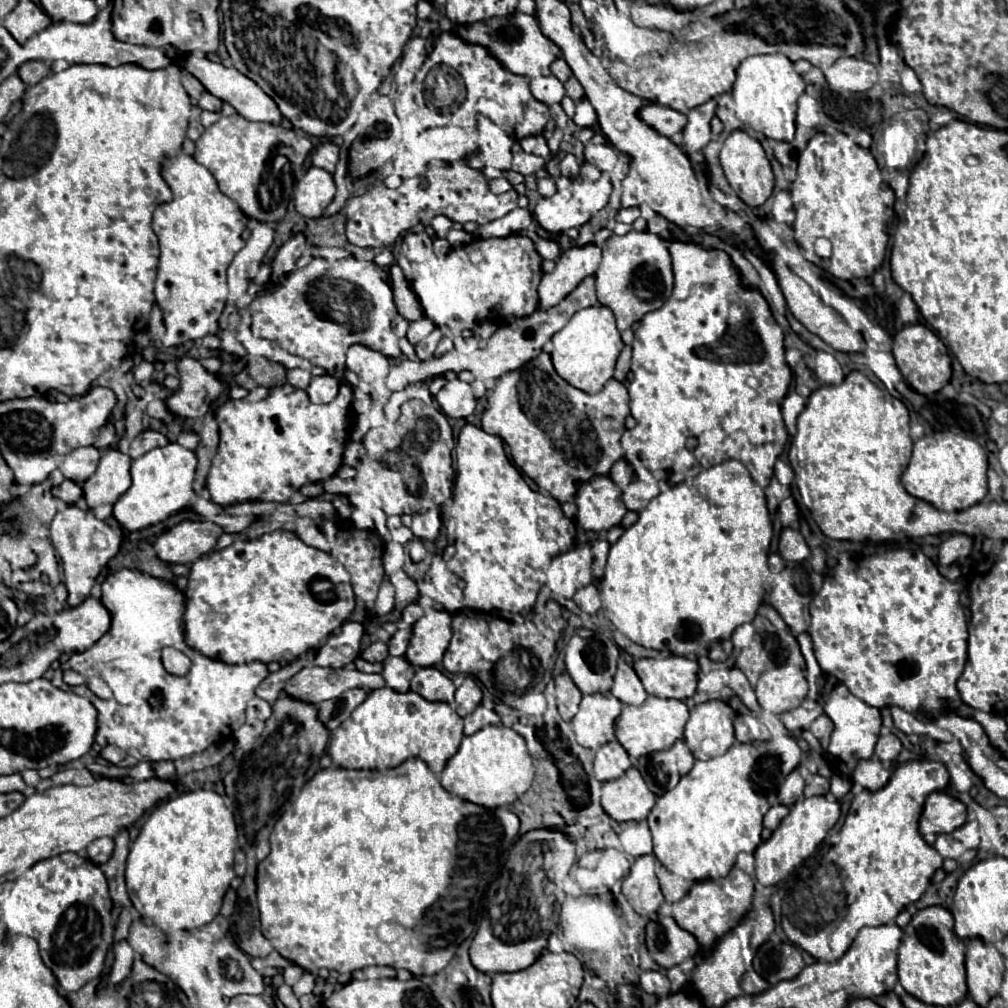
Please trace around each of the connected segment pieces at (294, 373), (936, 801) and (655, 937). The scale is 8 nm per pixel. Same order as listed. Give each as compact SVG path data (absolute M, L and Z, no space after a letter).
M292 369L292 371L288 371L288 383L292 387L304 389L310 383L310 373L304 371L304 369Z
M934 791L924 803L924 823L920 831L928 833L952 833L968 821L968 807L952 797L948 791Z
M660 917L646 925L646 947L650 957L664 969L700 953L692 933L678 927L674 917Z

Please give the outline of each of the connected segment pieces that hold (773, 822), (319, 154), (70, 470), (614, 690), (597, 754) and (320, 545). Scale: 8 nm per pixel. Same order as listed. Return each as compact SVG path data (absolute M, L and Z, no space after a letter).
M782 803L772 805L770 811L768 811L766 817L764 817L764 827L766 827L768 831L774 831L786 815L788 815L788 807L786 807L786 805L782 805Z
M322 143L314 155L312 155L312 163L314 167L320 167L320 169L326 169L328 173L334 173L336 165L340 161L340 147L334 145L334 143Z
M94 445L78 447L64 457L64 461L58 469L66 479L72 479L76 483L84 483L96 471L98 459L100 459L98 447L94 447Z
M626 663L618 665L616 675L612 679L610 693L618 701L622 701L624 705L642 705L646 701L646 697L648 697L648 693L642 687L642 681L638 679L636 671L630 665L626 665Z
M610 741L594 751L592 767L594 767L594 775L598 781L616 779L626 769L630 769L630 765L632 765L632 761L618 741Z
M298 517L296 519L296 533L298 537L306 543L306 545L312 545L316 549L322 549L322 551L328 551L328 541L324 537L324 531L320 525L316 525L312 519L308 517Z

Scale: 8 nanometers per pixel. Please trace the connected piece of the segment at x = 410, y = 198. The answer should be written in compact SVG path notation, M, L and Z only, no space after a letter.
M430 167L422 177L406 179L398 189L388 189L382 183L372 185L364 195L360 195L360 203L362 209L346 221L346 239L354 247L376 249L392 247L400 235L410 231L416 223L430 221L434 215L444 215L460 225L468 221L484 225L488 221L500 219L518 207L518 193L510 189L502 195L494 195L488 189L482 171L470 167L460 167L456 171L448 167Z

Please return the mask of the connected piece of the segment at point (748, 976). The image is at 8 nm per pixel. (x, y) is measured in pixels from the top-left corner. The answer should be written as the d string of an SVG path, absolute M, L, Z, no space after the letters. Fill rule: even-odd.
M754 969L746 971L744 977L742 977L742 989L744 989L744 993L748 993L748 995L762 993L768 985L770 985L770 983L768 983L764 977L760 977Z

